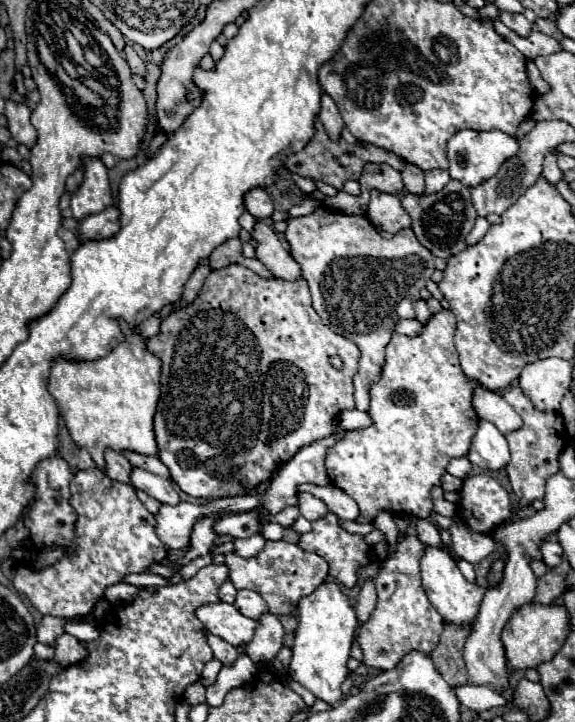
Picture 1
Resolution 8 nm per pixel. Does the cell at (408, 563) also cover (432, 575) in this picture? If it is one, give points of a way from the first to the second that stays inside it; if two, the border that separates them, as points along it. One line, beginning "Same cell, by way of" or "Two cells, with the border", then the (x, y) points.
Two cells, with the border (425, 545), (420, 561), (422, 585), (427, 593), (429, 602), (435, 606), (437, 612), (441, 613), (445, 622)

